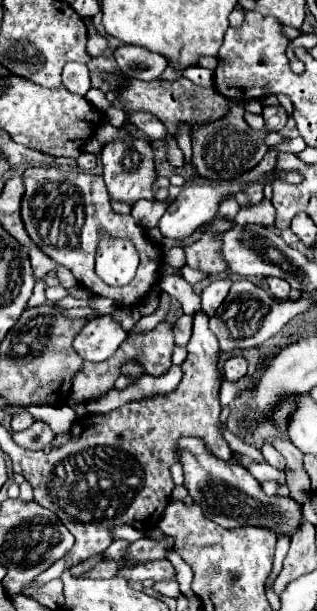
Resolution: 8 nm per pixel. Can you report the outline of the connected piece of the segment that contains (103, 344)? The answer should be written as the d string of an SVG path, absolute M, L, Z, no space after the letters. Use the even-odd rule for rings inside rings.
M102 316L98 320L88 320L72 346L82 356L82 360L102 362L116 352L126 336L126 330L114 320L114 316Z

